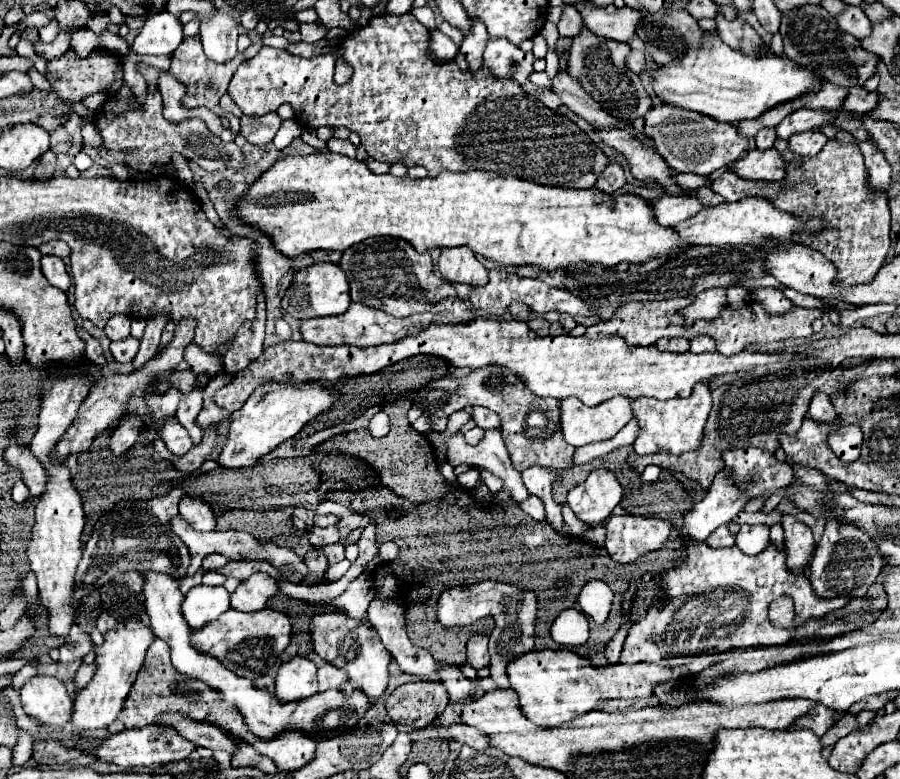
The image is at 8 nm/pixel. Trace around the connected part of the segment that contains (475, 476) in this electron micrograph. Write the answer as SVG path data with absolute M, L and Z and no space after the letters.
M472 468L465 473L462 473L457 476L458 483L466 488L466 489L473 489L476 487L477 483L479 482L479 473L476 469Z

